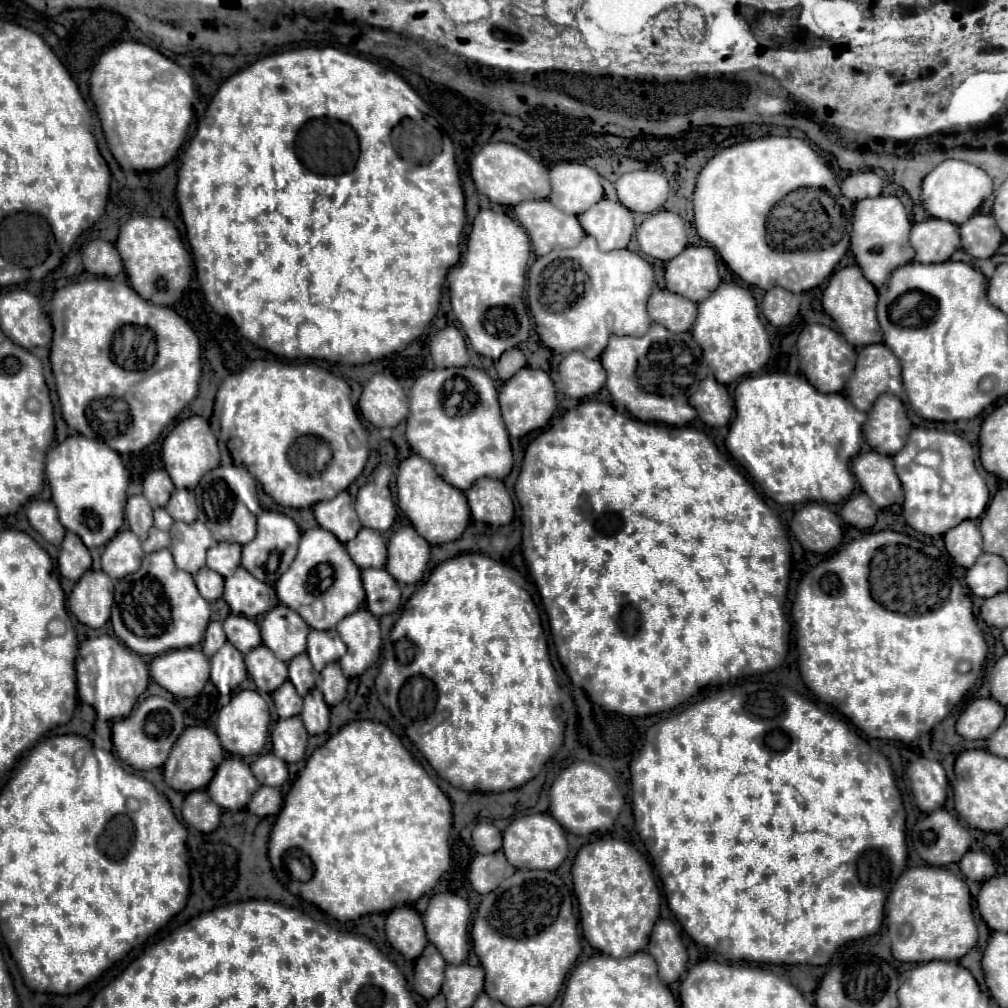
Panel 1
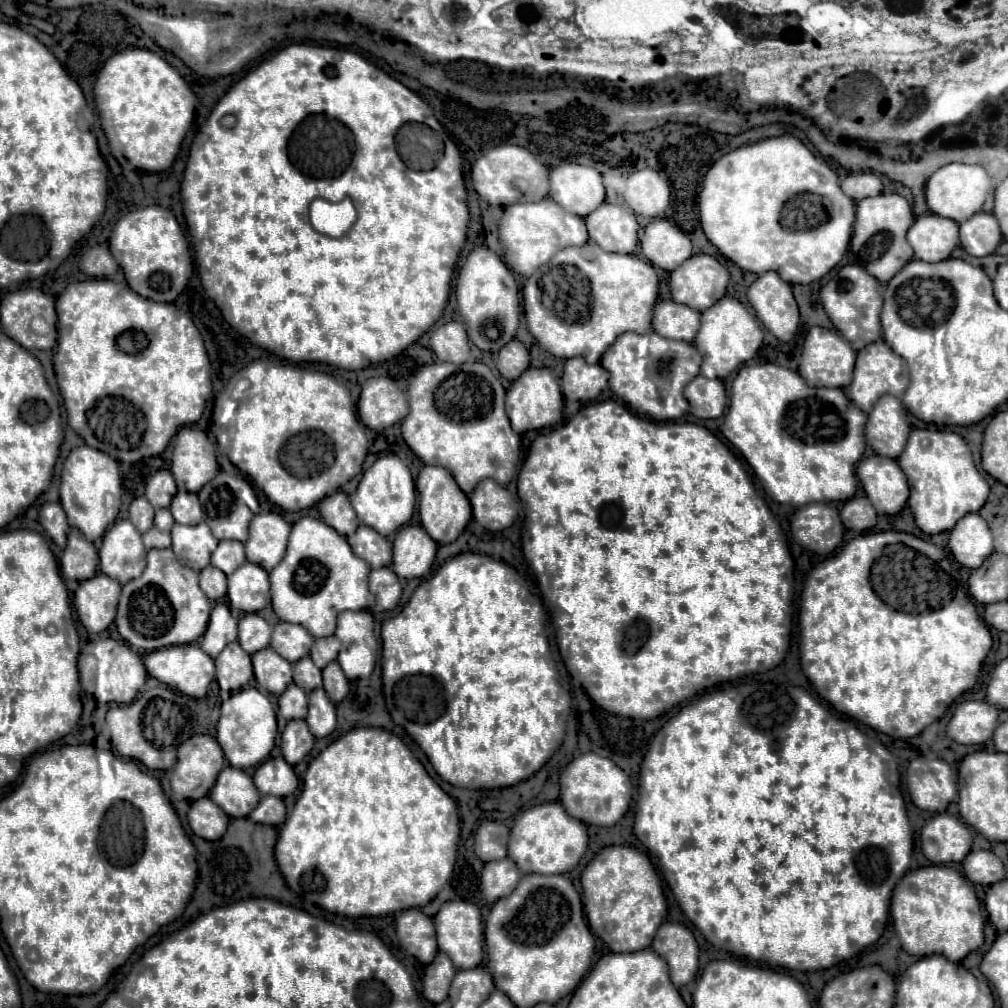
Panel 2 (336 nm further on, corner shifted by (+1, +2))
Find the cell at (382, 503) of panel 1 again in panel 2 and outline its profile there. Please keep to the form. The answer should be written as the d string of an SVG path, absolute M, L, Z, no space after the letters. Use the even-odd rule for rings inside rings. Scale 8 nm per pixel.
M395 455L379 457L365 473L357 485L357 491L351 495L351 505L359 521L367 527L373 527L381 535L391 535L401 529L415 511L415 483L411 471Z

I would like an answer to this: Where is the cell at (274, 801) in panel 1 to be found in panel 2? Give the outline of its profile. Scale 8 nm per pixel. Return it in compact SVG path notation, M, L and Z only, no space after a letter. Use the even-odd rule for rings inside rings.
M265 795L261 799L261 803L251 811L249 819L253 823L281 825L285 821L285 803L283 803L283 799L277 799L275 795Z

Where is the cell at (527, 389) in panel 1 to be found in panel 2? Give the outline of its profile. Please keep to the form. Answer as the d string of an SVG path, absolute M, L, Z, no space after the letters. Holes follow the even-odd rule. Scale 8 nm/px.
M529 367L517 381L513 381L513 385L507 391L507 415L515 433L543 429L559 423L561 409L563 409L563 395L557 379L547 367L539 367L539 369Z

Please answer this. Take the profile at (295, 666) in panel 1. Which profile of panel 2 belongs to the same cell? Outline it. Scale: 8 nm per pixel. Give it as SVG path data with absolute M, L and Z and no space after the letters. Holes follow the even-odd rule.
M303 657L297 663L293 663L293 681L301 689L311 693L313 689L321 687L321 671L315 667L315 663L309 657Z

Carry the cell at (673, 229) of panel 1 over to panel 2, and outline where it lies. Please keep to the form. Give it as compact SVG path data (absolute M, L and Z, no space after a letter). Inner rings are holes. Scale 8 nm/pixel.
M655 219L645 227L641 251L653 265L665 271L675 271L693 255L689 237L667 219Z

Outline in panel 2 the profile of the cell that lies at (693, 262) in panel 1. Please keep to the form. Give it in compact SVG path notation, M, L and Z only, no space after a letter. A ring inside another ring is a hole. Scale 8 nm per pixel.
M693 255L669 277L675 303L689 305L697 311L709 309L725 295L729 271L711 255Z

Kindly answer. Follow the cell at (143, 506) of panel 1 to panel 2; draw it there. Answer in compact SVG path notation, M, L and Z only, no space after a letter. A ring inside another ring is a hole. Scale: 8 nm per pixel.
M145 497L133 499L129 507L129 521L137 527L139 533L145 533L149 531L149 527L153 527L153 515L155 515L155 509L149 505Z

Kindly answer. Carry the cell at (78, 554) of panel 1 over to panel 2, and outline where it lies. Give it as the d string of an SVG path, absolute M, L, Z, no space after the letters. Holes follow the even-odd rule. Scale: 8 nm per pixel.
M71 529L67 547L63 549L61 555L61 573L65 579L75 579L75 581L85 581L95 575L97 569L97 549L93 543L89 543L81 531Z

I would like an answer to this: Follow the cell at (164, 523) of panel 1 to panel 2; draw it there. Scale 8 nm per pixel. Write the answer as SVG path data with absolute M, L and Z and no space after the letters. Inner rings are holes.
M157 509L155 511L155 527L161 531L169 531L173 527L173 515L169 509Z

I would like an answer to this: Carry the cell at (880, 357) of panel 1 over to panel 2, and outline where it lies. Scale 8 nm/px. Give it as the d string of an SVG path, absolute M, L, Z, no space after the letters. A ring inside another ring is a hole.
M875 341L875 343L869 343L867 347L863 347L863 349L857 353L855 373L853 373L853 381L851 381L849 389L847 389L847 395L849 395L849 399L851 399L861 411L869 413L871 407L873 407L873 403L875 403L881 395L891 393L891 395L901 397L907 387L909 387L907 363L905 363L899 355L895 355L885 341Z

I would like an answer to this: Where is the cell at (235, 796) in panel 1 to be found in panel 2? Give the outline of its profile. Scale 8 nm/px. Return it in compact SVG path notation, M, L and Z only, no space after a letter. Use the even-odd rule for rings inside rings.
M225 767L213 785L209 797L229 815L247 817L259 803L261 795L253 783L253 777L237 767Z

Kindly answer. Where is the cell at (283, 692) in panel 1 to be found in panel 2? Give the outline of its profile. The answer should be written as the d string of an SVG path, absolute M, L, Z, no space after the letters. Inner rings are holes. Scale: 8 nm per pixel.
M291 683L283 695L279 695L279 713L289 719L305 719L307 715L307 695L301 687Z

